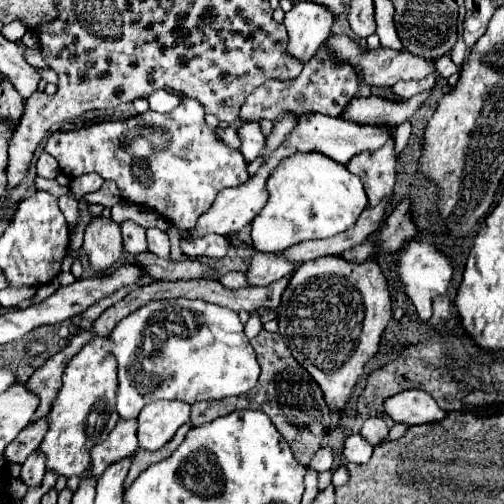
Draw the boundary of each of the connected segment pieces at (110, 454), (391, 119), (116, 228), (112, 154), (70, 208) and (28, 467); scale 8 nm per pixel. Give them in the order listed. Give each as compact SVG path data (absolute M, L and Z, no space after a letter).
M120 418L116 428L110 432L110 436L92 448L92 468L94 476L98 478L108 464L114 460L122 460L126 456L132 456L138 450L138 420L124 420Z
M424 90L416 96L412 96L410 100L398 100L398 102L392 102L392 100L386 100L380 96L352 98L346 104L340 118L354 122L354 124L362 124L362 126L366 126L366 124L372 124L372 126L390 124L392 128L396 128L402 122L406 122L420 108L420 104L430 96L430 92L432 90Z
M94 216L84 230L82 252L88 256L94 270L110 268L122 256L122 232L120 224L112 218Z
M182 98L180 106L168 114L146 110L122 122L54 132L44 150L58 160L68 178L98 172L102 178L114 180L122 196L154 210L186 232L194 228L194 220L210 208L220 190L240 186L250 178L242 152L226 148L214 136L214 130L204 122L202 104L192 98Z
M60 196L58 206L60 206L62 214L66 216L66 220L68 220L70 228L72 228L76 224L76 220L78 220L78 202L74 198L70 198L70 196Z
M36 450L36 452L32 452L32 454L26 458L26 462L22 464L22 474L20 474L20 478L22 478L30 488L36 488L36 486L42 484L44 474L46 474L46 456L44 456L40 450Z

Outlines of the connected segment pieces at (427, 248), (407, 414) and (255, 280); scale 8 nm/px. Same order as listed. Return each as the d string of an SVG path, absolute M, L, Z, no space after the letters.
M412 240L398 258L398 274L404 286L404 292L414 302L420 320L428 320L432 316L432 298L444 294L448 290L452 278L452 264L450 260L438 252L428 240Z
M416 388L386 398L384 410L394 422L406 422L410 426L438 422L446 414L428 392Z
M256 252L252 256L252 264L246 274L248 274L250 286L268 286L268 284L292 274L296 266L298 264L288 260L284 254Z

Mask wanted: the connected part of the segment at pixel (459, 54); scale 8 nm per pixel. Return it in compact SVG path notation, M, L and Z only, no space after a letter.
M458 36L458 42L456 42L456 46L452 48L450 56L452 56L452 62L454 62L456 66L460 66L460 64L466 60L466 44L464 44L462 36Z

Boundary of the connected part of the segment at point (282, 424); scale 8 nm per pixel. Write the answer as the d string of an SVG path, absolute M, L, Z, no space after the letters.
M262 330L256 338L250 340L250 344L256 350L256 356L258 356L258 362L262 368L256 388L252 388L246 396L232 396L226 400L194 404L190 422L192 422L192 426L202 426L202 424L210 422L212 418L230 414L234 410L244 410L244 408L262 410L264 414L270 416L270 420L274 422L278 432L286 438L296 460L306 466L306 464L310 464L308 460L312 460L314 454L320 450L324 434L334 426L334 414L332 414L330 406L326 404L320 386L292 358L292 354L290 354L290 350L284 344L280 334L272 334L272 332Z

